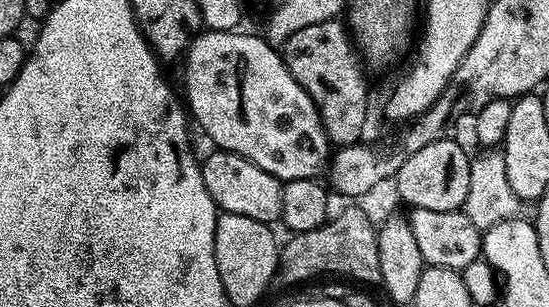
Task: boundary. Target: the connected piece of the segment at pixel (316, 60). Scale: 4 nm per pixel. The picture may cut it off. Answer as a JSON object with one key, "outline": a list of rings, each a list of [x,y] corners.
{"outline":[[[336,19],[301,27],[301,31],[282,42],[281,56],[293,79],[297,79],[313,99],[332,146],[360,144],[364,140],[363,128],[367,125],[367,77],[363,74],[365,65],[360,50],[348,26]]]}

